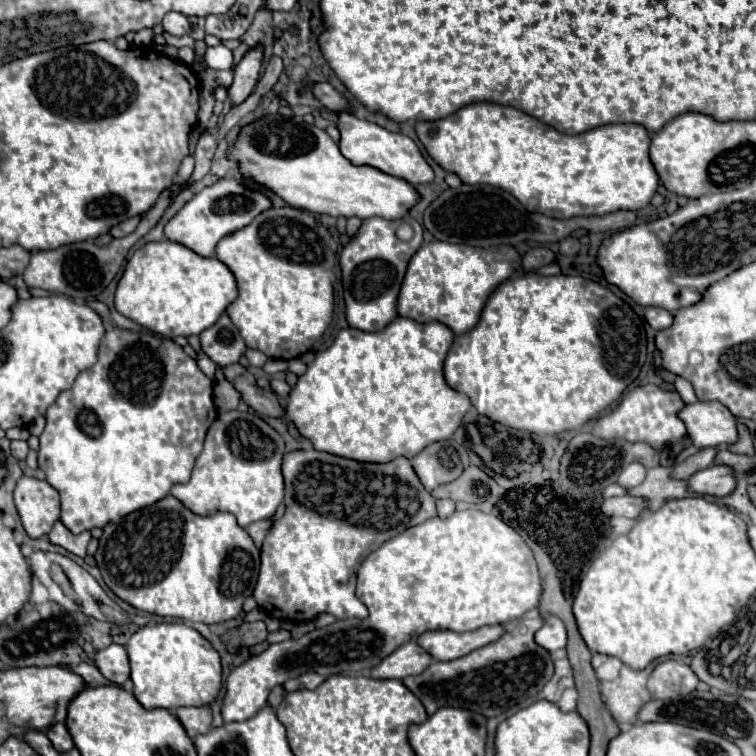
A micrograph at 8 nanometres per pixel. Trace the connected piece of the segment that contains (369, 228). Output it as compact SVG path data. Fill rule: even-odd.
M409 215L403 219L383 219L371 217L365 219L359 233L343 247L341 269L343 269L343 299L347 307L347 323L361 331L381 331L397 317L397 293L407 269L409 259L419 249L423 241L423 227L413 221ZM401 223L413 225L413 239L401 241L395 231Z

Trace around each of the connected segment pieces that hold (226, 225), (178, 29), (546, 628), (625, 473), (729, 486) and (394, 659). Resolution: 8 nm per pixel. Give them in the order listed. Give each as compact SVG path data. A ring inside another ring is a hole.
M219 179L215 185L205 187L201 193L197 193L189 203L183 205L183 209L173 219L167 221L165 237L173 243L189 247L201 257L213 257L219 239L249 225L261 211L271 207L261 189L263 187L239 179Z
M171 11L171 13L165 15L165 19L163 19L163 29L165 29L167 33L171 33L171 35L181 37L181 35L187 35L191 27L189 27L189 21L187 21L185 15Z
M547 615L543 621L543 627L535 633L535 643L547 649L549 653L555 653L557 649L565 649L567 635L565 635L565 625L561 619L555 615Z
M635 461L635 463L629 463L629 465L621 471L617 483L619 483L623 489L635 487L635 485L639 485L639 483L645 479L645 473L647 473L647 469L645 469L641 463L637 463L637 461Z
M711 465L707 469L697 471L687 481L689 489L699 495L725 497L735 489L735 471L729 465Z
M415 641L403 643L393 655L383 659L377 667L373 667L371 677L375 679L403 679L407 675L419 675L425 667L429 667L433 657Z

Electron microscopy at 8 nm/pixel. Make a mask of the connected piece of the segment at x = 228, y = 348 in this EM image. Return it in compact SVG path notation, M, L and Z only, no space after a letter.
M223 313L215 325L205 329L201 335L201 349L203 353L217 363L219 367L227 367L239 361L239 357L245 353L245 341L239 333L239 329L231 323L231 319Z

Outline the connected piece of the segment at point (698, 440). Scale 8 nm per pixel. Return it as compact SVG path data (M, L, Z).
M717 401L689 403L677 415L685 423L693 445L699 449L727 447L737 441L735 417Z

